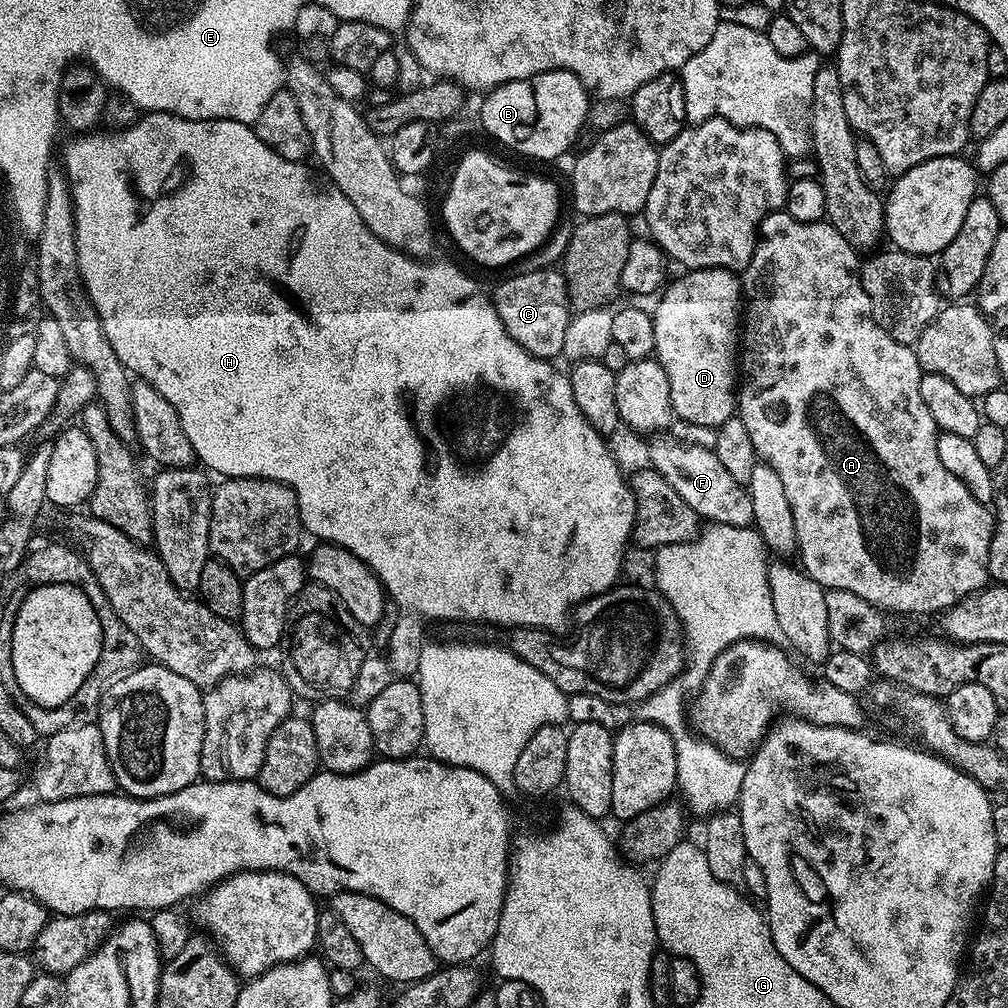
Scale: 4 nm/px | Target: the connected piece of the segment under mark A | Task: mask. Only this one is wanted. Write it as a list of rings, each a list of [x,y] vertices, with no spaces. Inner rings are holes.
[[[781,210],[779,212],[771,212],[760,223],[758,236],[759,240],[754,254],[750,258],[747,268],[743,269],[742,272],[742,300],[746,307],[742,312],[742,347],[738,352],[738,372],[742,377],[742,383],[738,388],[738,419],[746,426],[746,431],[750,434],[750,442],[754,442],[754,450],[757,457],[763,463],[771,466],[778,474],[778,478],[782,478],[782,487],[786,489],[786,499],[790,501],[790,514],[794,514],[796,546],[798,557],[800,556],[801,560],[799,560],[799,563],[804,571],[809,576],[813,576],[819,584],[823,584],[825,589],[837,588],[838,590],[846,590],[850,594],[858,594],[858,598],[870,602],[874,607],[883,610],[885,613],[936,612],[935,614],[943,614],[949,608],[953,608],[958,601],[965,600],[967,596],[971,596],[973,592],[980,591],[981,588],[989,583],[987,555],[990,553],[994,516],[990,511],[989,505],[980,504],[978,498],[974,498],[970,494],[970,490],[966,490],[966,486],[962,486],[962,482],[958,482],[958,478],[954,478],[954,474],[950,474],[950,470],[946,470],[946,466],[942,466],[942,462],[938,458],[938,442],[936,441],[938,429],[934,418],[930,418],[930,410],[926,410],[926,402],[922,402],[922,394],[920,393],[922,369],[916,357],[915,347],[890,338],[890,334],[886,334],[886,330],[882,330],[878,326],[878,322],[874,322],[874,314],[870,310],[870,298],[866,298],[866,290],[862,290],[859,274],[861,261],[858,259],[858,253],[855,248],[850,246],[850,242],[846,242],[846,238],[842,238],[842,234],[838,234],[838,230],[834,230],[832,224],[827,222],[798,222],[794,218],[790,218],[790,214],[786,210]]]

